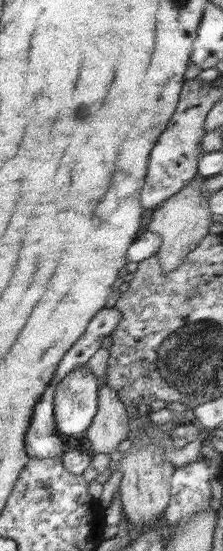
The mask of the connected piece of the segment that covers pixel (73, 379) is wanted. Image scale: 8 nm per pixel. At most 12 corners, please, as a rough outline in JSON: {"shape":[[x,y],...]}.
{"shape":[[89,365],[55,388],[59,433],[81,437],[101,385]]}

